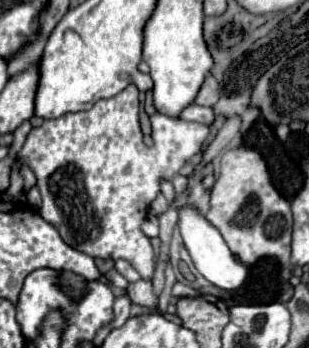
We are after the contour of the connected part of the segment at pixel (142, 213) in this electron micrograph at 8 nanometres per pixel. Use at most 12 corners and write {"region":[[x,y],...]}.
{"region":[[138,88],[32,128],[18,162],[70,248],[150,280],[140,224],[202,150]]}

